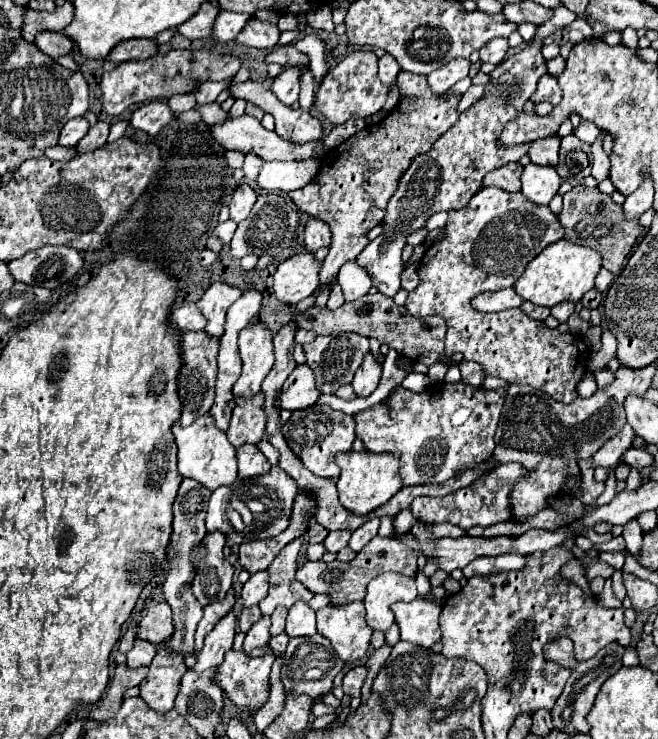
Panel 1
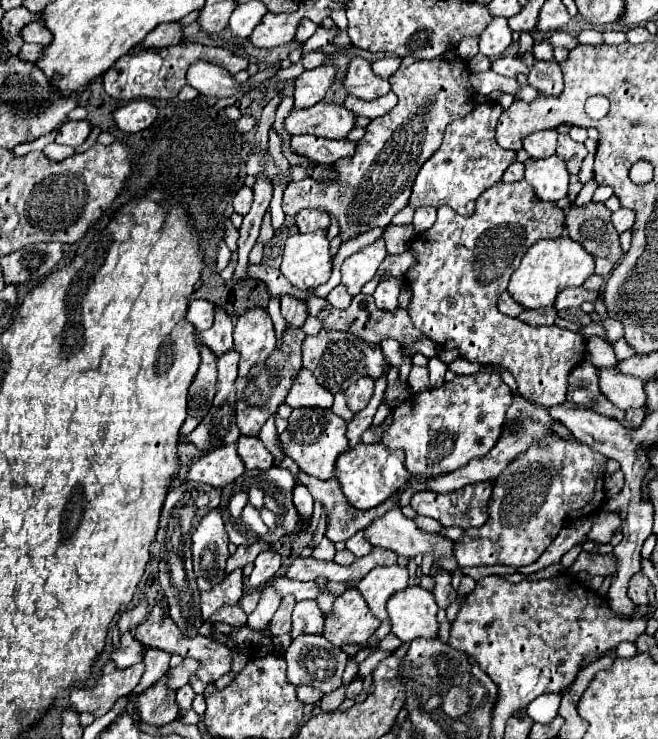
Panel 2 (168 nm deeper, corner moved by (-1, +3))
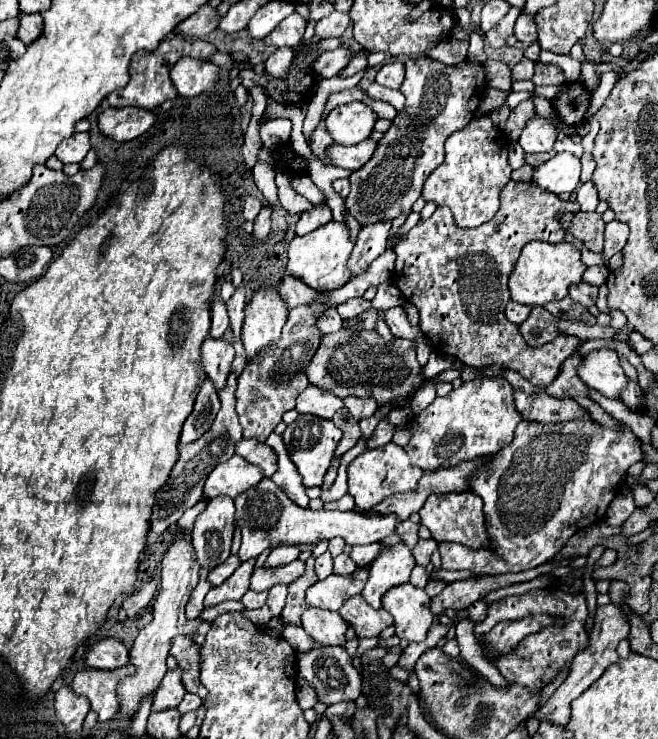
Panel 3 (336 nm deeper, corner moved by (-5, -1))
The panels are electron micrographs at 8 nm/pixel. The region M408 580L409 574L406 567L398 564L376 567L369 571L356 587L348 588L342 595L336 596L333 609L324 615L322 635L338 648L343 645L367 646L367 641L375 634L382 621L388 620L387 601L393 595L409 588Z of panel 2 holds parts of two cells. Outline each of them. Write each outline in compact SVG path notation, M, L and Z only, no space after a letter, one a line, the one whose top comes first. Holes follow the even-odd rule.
M390 565L376 567L361 579L356 588L365 599L371 614L378 621L387 621L387 601L393 595L409 588L409 574L406 567Z
M356 587L348 588L336 596L333 609L324 615L322 635L332 645L367 646L367 641L375 634L382 621L378 621Z

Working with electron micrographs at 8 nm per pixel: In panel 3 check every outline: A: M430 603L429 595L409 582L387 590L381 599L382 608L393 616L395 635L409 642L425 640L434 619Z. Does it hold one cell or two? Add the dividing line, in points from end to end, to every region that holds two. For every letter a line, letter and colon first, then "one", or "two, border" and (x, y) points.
A: one

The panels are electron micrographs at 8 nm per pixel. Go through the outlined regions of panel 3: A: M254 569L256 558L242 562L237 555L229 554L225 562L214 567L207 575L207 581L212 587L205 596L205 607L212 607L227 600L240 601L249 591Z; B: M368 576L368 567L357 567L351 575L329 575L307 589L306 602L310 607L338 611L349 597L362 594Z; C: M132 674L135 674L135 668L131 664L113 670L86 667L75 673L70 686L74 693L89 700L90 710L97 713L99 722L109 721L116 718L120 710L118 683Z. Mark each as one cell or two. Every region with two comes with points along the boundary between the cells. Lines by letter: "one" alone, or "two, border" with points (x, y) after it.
A: two, border (241, 561), (224, 581), (212, 586)
B: one
C: one

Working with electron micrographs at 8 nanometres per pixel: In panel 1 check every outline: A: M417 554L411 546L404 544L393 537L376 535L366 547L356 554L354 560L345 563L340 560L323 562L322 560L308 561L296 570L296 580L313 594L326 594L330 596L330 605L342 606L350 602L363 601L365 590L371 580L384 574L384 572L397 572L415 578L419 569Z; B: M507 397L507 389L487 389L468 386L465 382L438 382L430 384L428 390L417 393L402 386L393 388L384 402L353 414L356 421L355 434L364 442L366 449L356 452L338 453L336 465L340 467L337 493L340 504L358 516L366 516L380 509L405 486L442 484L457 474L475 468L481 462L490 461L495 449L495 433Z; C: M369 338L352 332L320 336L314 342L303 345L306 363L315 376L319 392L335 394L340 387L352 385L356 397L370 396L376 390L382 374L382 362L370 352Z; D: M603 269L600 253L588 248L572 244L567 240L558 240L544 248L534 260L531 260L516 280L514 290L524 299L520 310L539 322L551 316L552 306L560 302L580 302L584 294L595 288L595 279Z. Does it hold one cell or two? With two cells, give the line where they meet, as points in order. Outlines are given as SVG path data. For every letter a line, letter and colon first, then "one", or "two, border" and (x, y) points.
A: one
B: two, border (364, 449), (374, 452), (394, 452), (398, 456), (400, 463), (399, 474), (403, 486)
C: two, border (370, 353), (355, 370), (351, 384)
D: two, border (524, 301), (527, 300), (535, 305), (543, 305), (550, 309)

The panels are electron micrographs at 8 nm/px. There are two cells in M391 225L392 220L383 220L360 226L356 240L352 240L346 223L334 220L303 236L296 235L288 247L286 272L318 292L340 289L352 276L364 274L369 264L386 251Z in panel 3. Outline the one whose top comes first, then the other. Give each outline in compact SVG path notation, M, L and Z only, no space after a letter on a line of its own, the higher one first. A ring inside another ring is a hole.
M331 220L322 227L300 236L296 235L288 247L286 272L302 279L302 282L315 291L332 291L343 287L352 274L347 262L354 249L354 240L346 223Z
M383 220L360 226L359 234L354 240L353 252L347 262L352 276L364 274L369 264L386 251L391 225L392 220Z

